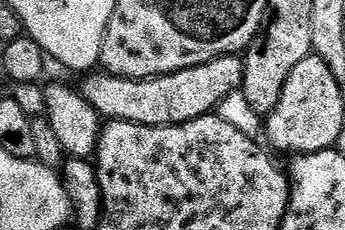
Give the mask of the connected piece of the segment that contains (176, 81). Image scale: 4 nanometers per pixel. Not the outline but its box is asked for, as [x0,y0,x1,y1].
[78,54,244,127]

